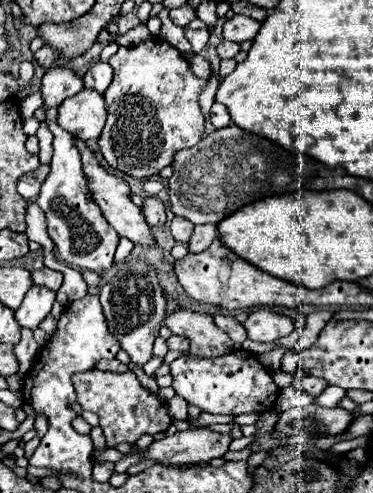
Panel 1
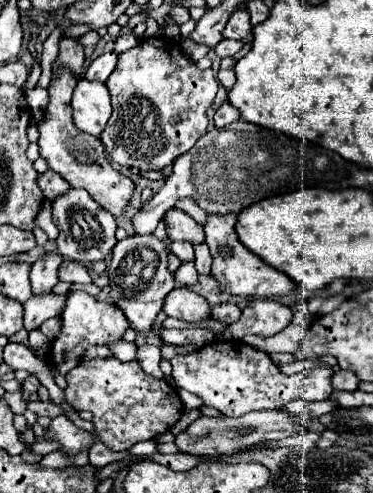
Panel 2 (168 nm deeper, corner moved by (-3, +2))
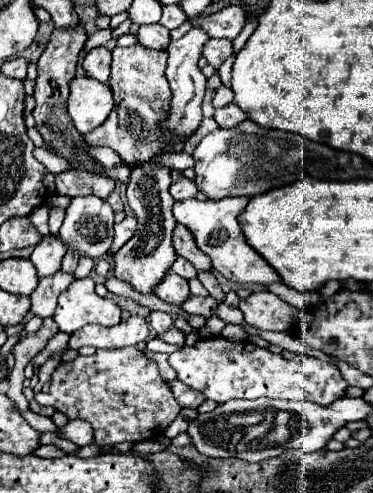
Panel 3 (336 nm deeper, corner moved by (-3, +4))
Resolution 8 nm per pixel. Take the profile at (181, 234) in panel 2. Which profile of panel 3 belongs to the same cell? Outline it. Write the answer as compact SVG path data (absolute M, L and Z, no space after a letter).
M183 225L175 227L173 247L175 247L177 255L187 259L197 271L211 271L211 259L207 255L203 255L203 251L199 251L199 247L195 247L195 239L193 239L191 231L187 231L187 227L183 227Z

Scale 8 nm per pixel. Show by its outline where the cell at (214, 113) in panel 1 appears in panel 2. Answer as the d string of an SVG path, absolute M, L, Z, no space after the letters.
M227 101L215 111L215 127L225 127L237 119L239 119L239 111Z

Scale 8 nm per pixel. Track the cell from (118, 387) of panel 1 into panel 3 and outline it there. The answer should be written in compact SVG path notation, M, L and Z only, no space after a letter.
M121 347L121 349L97 349L95 355L85 357L77 355L71 361L63 361L51 373L51 387L47 393L35 393L35 401L39 405L51 405L61 411L67 419L83 419L89 421L95 431L95 443L101 447L111 447L123 441L149 441L155 435L163 433L169 423L181 411L181 405L175 401L169 385L161 379L157 363L149 359L137 347Z

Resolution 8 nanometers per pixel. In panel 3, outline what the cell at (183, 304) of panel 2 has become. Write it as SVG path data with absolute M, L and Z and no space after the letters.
M173 271L165 273L165 277L157 283L153 293L159 299L163 299L167 303L173 303L173 305L181 305L191 295L187 281L183 277L179 277L179 275L175 275Z

